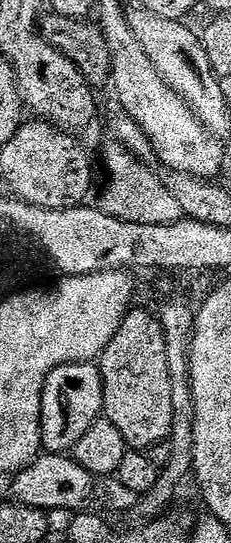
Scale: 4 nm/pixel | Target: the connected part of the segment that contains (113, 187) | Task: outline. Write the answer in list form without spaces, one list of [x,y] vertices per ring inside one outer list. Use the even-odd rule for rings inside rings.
[[[110,143],[106,149],[106,203],[104,209],[120,220],[136,223],[172,224],[183,218],[180,203],[166,190],[165,180],[157,177],[123,145]]]

